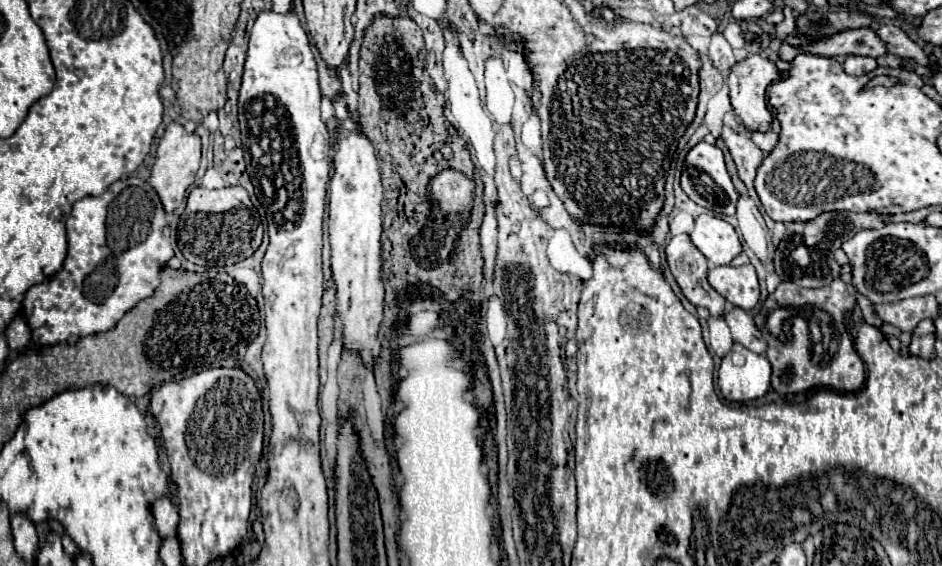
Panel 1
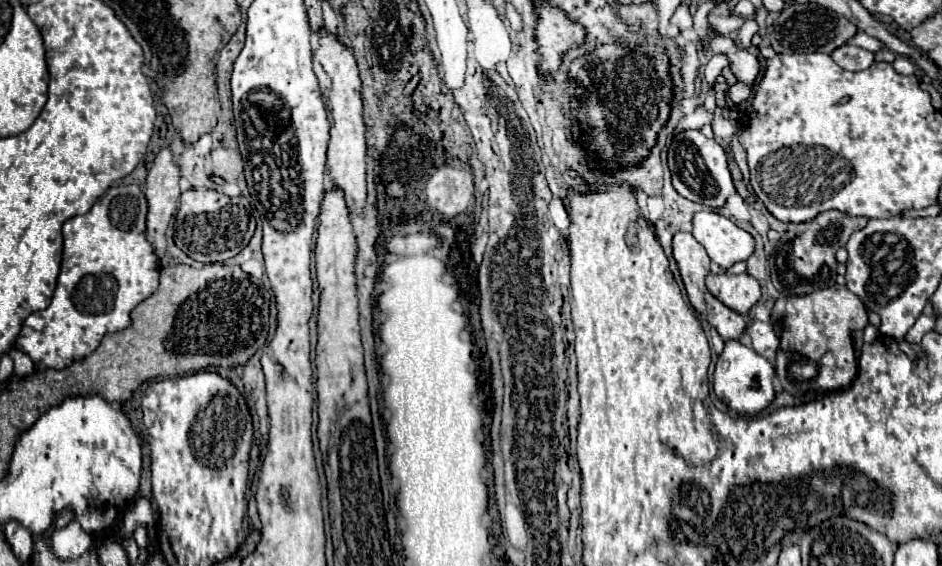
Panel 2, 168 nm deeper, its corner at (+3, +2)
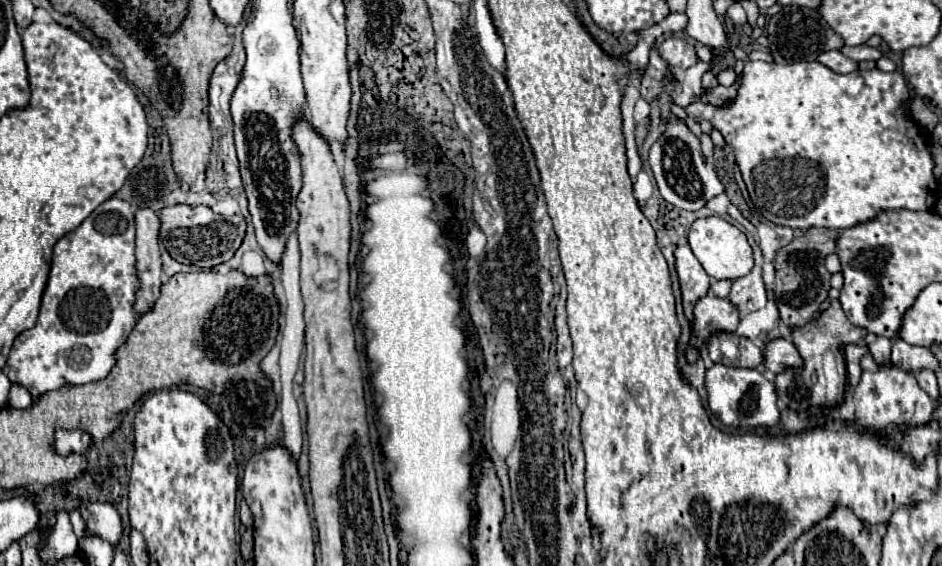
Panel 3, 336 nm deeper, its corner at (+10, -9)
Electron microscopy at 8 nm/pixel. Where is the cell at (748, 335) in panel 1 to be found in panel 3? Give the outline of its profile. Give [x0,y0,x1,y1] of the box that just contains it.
[764,338,802,374]

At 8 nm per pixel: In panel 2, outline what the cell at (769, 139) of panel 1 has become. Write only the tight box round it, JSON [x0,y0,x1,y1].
[731,83,751,115]

